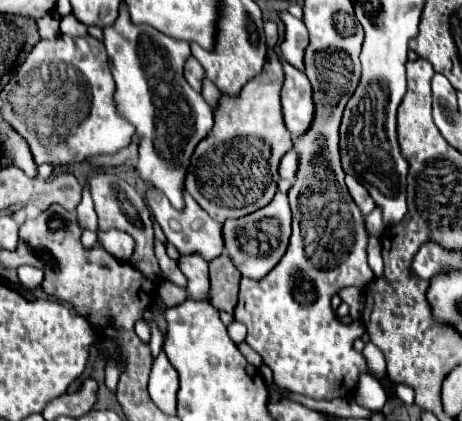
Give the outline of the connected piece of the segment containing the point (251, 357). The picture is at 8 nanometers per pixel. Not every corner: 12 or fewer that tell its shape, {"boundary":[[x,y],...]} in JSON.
{"boundary":[[246,342],[238,344],[242,356],[254,368],[260,368],[262,358]]}

